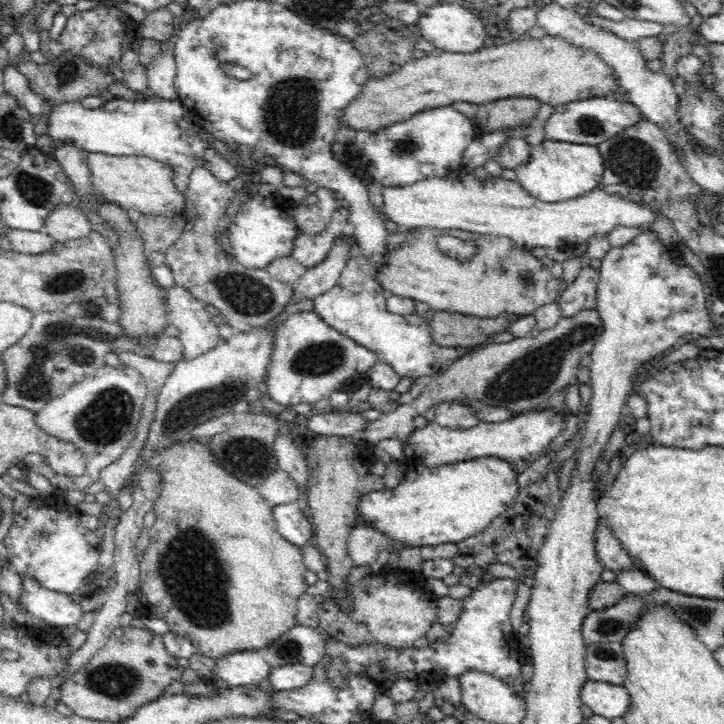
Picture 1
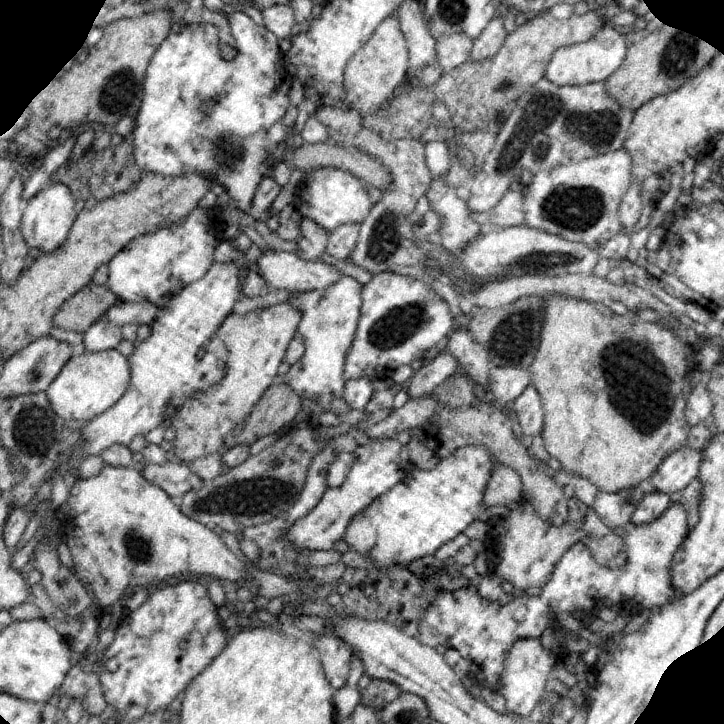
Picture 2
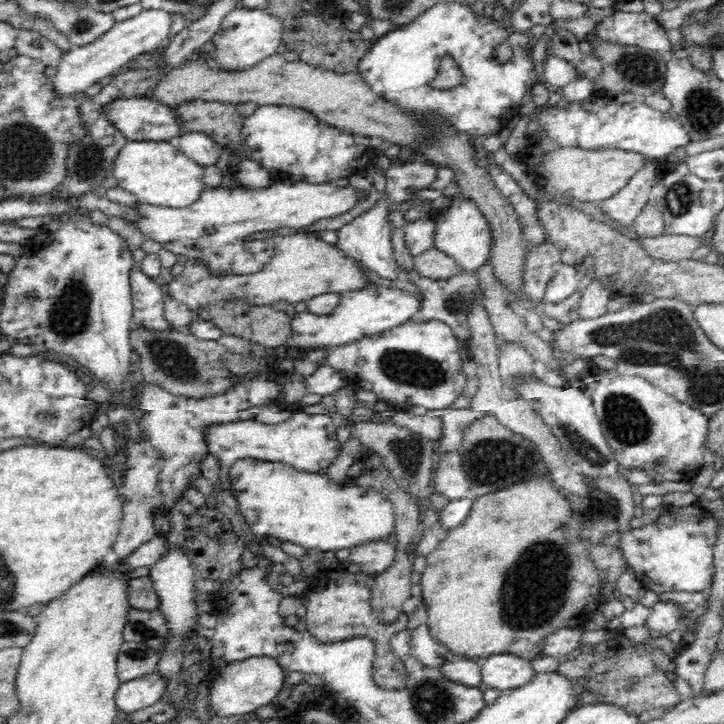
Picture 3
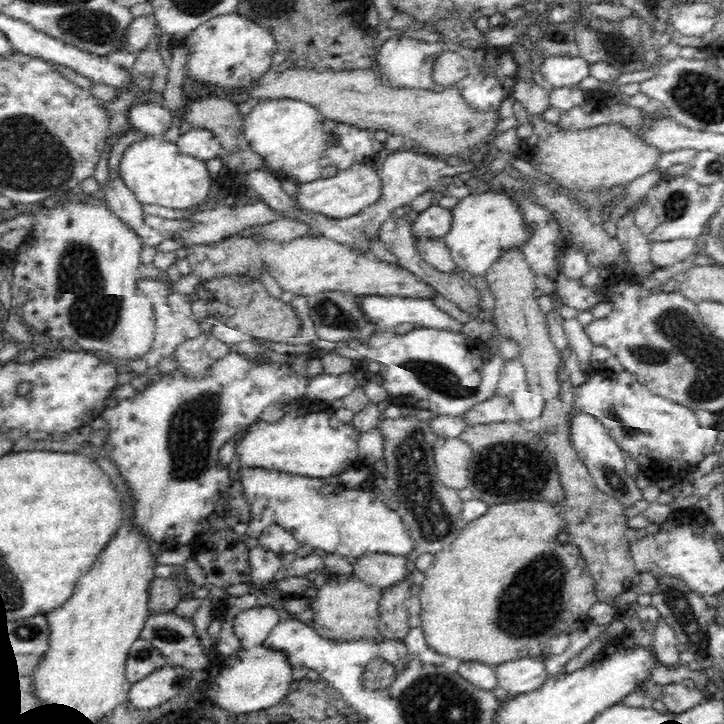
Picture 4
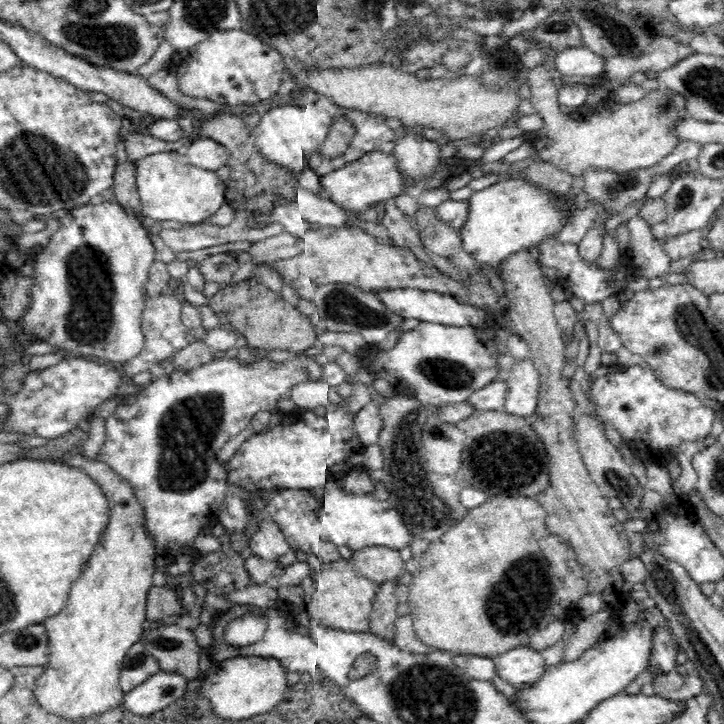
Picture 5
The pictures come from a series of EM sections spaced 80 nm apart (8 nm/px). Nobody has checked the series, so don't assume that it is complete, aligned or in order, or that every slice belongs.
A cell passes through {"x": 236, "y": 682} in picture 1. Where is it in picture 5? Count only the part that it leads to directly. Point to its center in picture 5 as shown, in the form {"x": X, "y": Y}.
{"x": 521, "y": 667}

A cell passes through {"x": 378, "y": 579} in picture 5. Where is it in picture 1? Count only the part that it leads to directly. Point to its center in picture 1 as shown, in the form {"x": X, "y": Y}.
{"x": 364, "y": 543}

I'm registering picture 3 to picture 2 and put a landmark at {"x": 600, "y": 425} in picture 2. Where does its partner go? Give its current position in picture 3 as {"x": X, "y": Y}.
{"x": 480, "y": 582}

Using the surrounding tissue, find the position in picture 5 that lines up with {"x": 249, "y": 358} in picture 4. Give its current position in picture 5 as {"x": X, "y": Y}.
{"x": 240, "y": 366}

